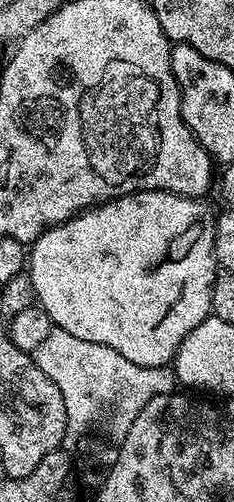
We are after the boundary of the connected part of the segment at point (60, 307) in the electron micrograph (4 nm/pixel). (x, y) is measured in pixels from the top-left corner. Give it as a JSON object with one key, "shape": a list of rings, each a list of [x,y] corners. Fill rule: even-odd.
{"shape":[[[138,190],[135,194],[126,194],[120,198],[114,198],[108,202],[102,202],[100,206],[93,206],[89,210],[83,211],[70,218],[68,222],[62,222],[59,226],[49,228],[29,246],[29,277],[32,284],[32,292],[34,301],[51,317],[52,323],[58,329],[70,332],[72,336],[77,336],[81,340],[89,340],[93,344],[105,344],[105,348],[113,348],[113,352],[121,352],[121,356],[125,356],[125,360],[133,360],[133,364],[138,366],[166,366],[174,363],[177,348],[181,348],[181,344],[185,340],[185,336],[189,336],[189,332],[193,332],[193,328],[197,328],[197,324],[201,324],[211,314],[211,293],[213,292],[213,284],[217,273],[217,263],[215,260],[215,219],[216,211],[211,211],[211,206],[207,200],[203,198],[186,198],[183,194],[170,194],[164,190]]]}

